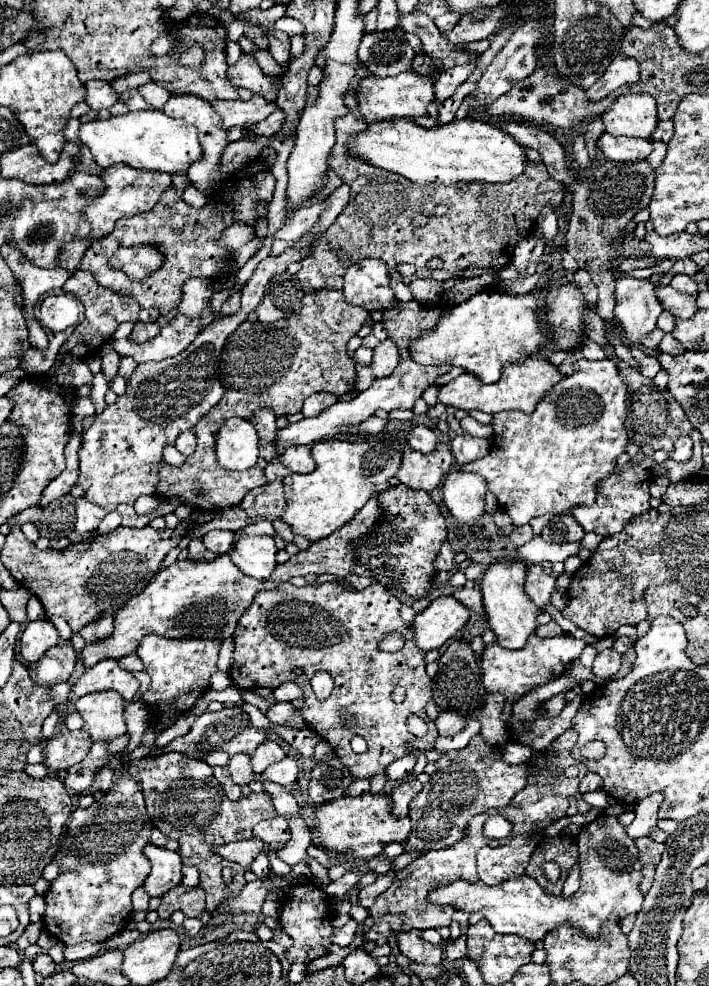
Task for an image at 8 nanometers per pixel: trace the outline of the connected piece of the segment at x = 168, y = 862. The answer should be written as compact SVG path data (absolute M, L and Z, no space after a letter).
M145 846L145 856L151 860L151 874L147 882L143 884L145 892L149 896L163 896L169 892L175 884L181 882L181 858L173 850L165 850L159 846Z

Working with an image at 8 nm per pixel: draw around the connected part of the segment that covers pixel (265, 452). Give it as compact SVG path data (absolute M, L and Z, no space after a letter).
M265 406L265 408L257 408L251 414L251 424L257 430L259 436L259 454L261 458L265 458L267 462L271 462L275 456L275 434L277 434L277 426L275 426L275 412Z

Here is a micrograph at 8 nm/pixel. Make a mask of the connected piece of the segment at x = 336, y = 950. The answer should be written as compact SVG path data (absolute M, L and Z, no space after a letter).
M353 940L353 944L351 944L351 946L347 946L347 948L339 948L338 945L329 944L332 943L323 942L323 945L325 945L329 950L329 956L321 956L321 958L317 958L315 962L309 962L309 964L307 964L307 968L327 968L327 966L341 964L341 962L343 962L343 958L345 958L345 956L347 956L355 946L361 946L361 940Z

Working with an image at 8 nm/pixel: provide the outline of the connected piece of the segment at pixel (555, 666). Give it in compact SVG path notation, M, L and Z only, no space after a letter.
M531 634L527 640L527 646L521 650L503 648L495 640L483 652L483 660L481 660L483 686L487 688L487 692L499 692L507 702L517 702L537 686L543 686L551 680L561 678L569 670L571 662L579 658L583 648L585 648L585 642L573 638L571 634L561 634L555 638L541 638L537 634Z

